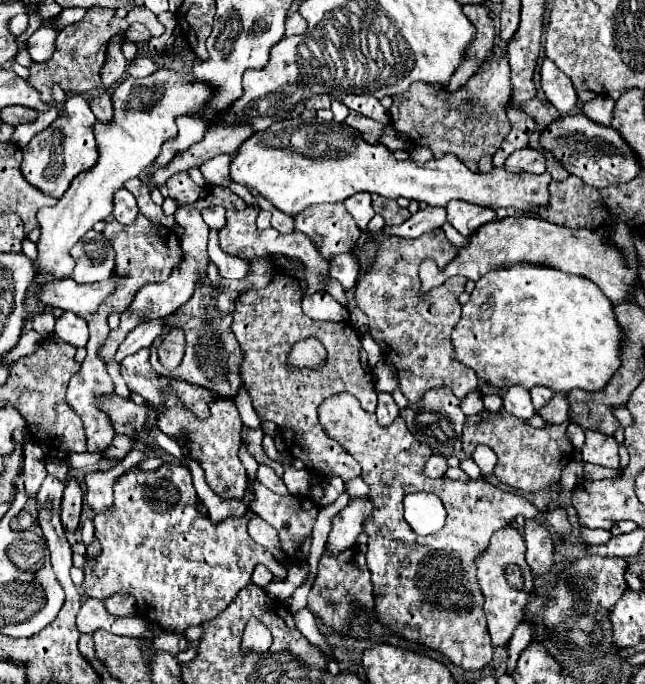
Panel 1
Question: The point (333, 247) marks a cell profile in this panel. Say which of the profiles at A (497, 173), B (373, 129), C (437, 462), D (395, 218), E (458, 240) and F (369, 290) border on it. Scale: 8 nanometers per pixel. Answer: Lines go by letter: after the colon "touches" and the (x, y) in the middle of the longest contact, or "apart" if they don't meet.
A: touches (318, 203)
B: apart
C: apart
D: apart
E: apart
F: apart

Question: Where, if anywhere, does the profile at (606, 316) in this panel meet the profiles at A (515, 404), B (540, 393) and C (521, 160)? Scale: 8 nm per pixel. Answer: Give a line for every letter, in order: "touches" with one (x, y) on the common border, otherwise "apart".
A: touches (513, 386)
B: touches (544, 386)
C: apart

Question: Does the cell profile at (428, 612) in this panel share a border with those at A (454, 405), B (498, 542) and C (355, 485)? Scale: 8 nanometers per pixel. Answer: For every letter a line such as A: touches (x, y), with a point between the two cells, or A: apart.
A: touches (415, 436)
B: touches (479, 584)
C: touches (366, 484)

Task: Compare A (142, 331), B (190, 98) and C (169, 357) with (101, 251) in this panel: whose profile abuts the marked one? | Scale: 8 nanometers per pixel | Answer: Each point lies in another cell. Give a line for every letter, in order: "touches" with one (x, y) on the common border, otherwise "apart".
A: apart
B: touches (73, 246)
C: apart

